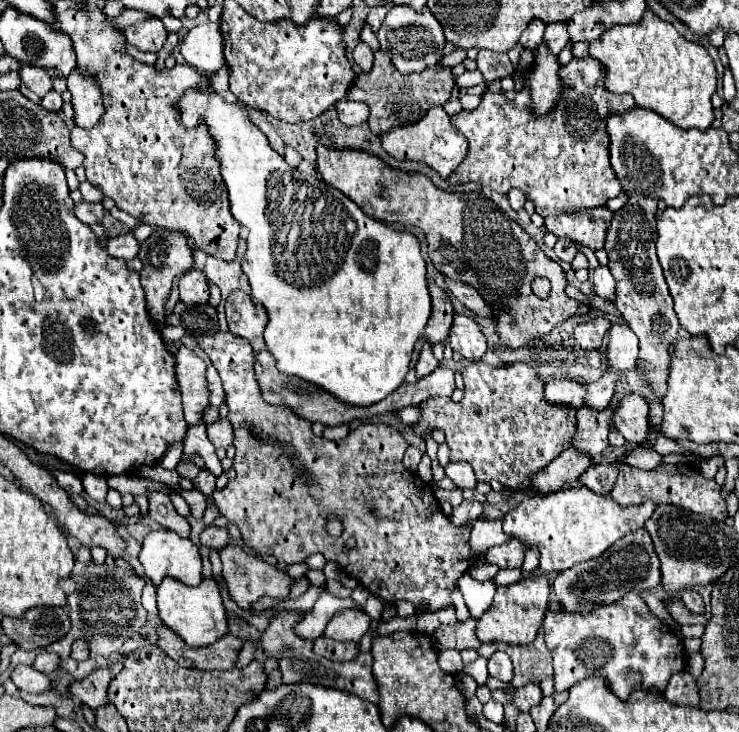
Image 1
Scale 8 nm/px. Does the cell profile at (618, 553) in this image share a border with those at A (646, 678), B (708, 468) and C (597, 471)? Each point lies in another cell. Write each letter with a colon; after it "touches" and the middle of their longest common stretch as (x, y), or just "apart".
A: touches (598, 606)
B: apart
C: apart

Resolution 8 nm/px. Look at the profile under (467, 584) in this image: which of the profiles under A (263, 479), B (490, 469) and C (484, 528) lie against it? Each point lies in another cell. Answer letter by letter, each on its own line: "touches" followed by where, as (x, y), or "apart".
A: touches (460, 577)
B: apart
C: apart

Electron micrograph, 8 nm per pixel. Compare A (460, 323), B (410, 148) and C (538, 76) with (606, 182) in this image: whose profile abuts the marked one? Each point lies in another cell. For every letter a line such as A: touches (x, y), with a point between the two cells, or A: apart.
A: apart
B: touches (466, 146)
C: touches (554, 104)

